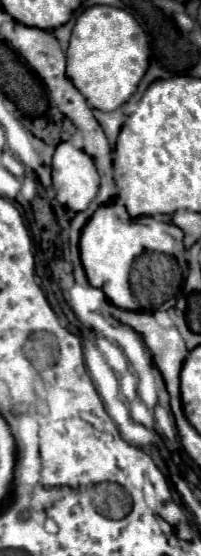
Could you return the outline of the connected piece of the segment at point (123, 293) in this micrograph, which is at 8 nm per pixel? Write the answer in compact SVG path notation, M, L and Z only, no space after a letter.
M118 202L100 206L88 224L82 228L80 236L80 258L82 266L86 270L88 282L94 288L100 288L106 298L116 304L118 308L138 310L138 304L132 298L130 284L128 284L128 272L136 256L140 256L144 250L158 250L164 254L174 256L178 262L184 262L184 244L182 244L182 230L174 224L160 222L152 216L128 216L126 208Z

